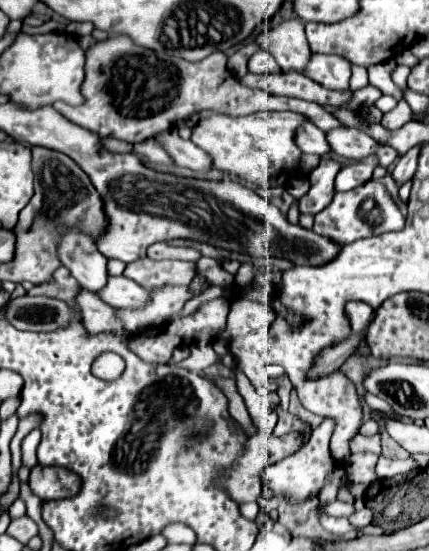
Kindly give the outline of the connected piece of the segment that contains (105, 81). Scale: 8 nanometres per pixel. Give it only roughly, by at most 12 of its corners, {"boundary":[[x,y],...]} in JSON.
{"boundary":[[129,36],[87,50],[81,106],[53,108],[131,144],[205,108],[293,110],[315,102],[251,90],[223,52],[199,62]]}

